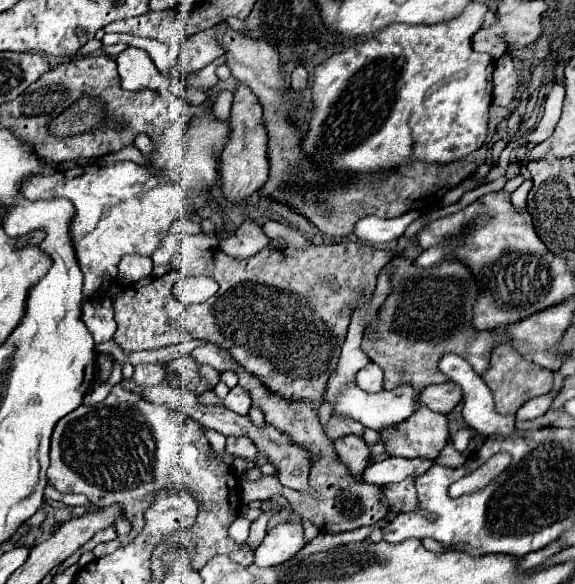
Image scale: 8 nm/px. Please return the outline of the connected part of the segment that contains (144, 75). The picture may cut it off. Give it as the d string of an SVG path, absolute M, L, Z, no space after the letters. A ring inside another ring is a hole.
M128 47L116 57L116 63L124 89L158 89L162 83L162 75L158 73L150 55L144 49Z

